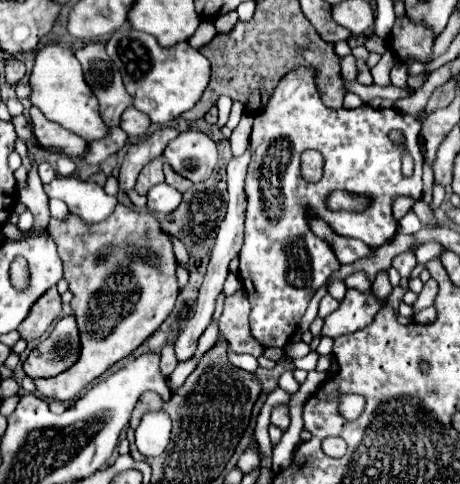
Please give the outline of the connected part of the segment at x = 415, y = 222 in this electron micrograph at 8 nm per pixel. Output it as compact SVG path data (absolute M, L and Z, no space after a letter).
M408 212L402 220L400 220L400 232L404 232L404 234L416 234L418 230L422 228L422 224L420 224L420 220L418 220L418 216L414 214L414 212Z

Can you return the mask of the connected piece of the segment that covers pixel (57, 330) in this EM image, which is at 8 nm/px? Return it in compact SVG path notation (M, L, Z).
M64 316L56 326L46 332L36 348L24 360L24 372L30 378L58 376L80 358L80 332L76 318Z

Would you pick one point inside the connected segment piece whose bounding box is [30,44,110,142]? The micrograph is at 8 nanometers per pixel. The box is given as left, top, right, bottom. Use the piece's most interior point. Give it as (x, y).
(58, 88)

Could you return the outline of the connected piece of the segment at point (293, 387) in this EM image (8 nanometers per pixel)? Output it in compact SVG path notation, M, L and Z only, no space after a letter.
M286 370L282 376L280 376L280 380L278 380L278 386L280 388L284 388L284 390L288 390L290 394L294 394L300 386L296 384L296 380L294 380L294 374L292 374L292 370Z

